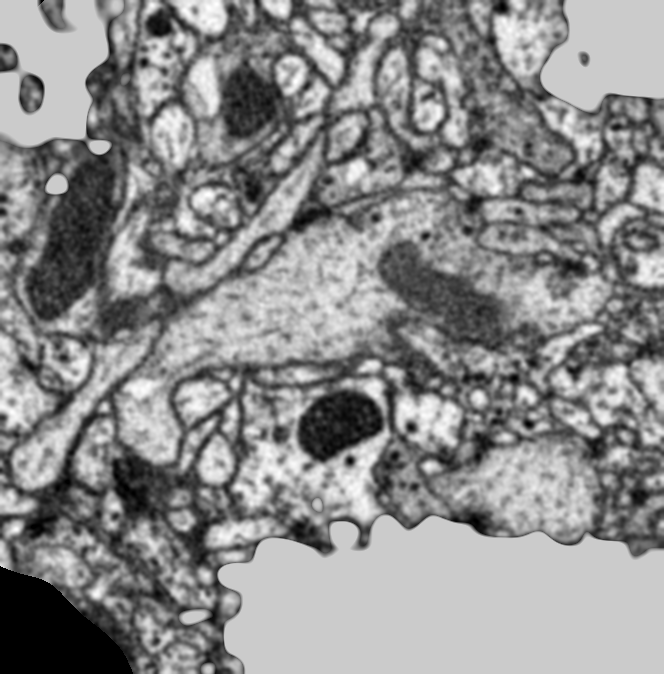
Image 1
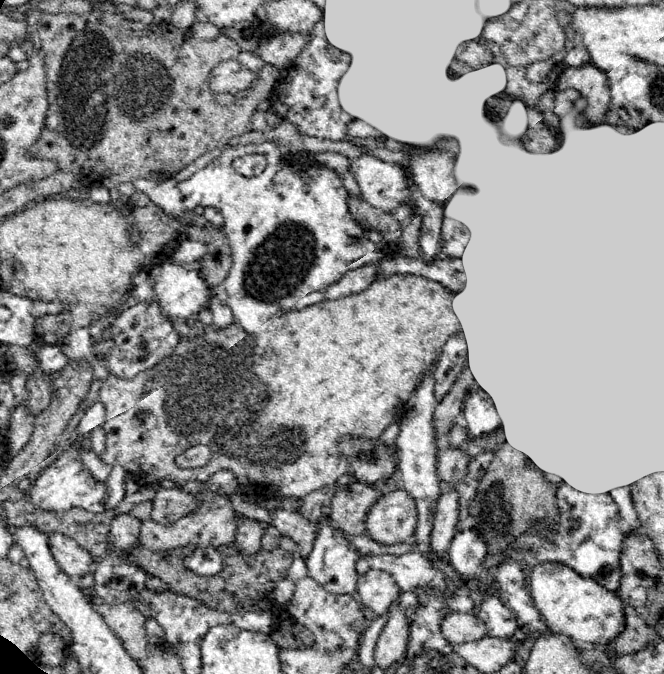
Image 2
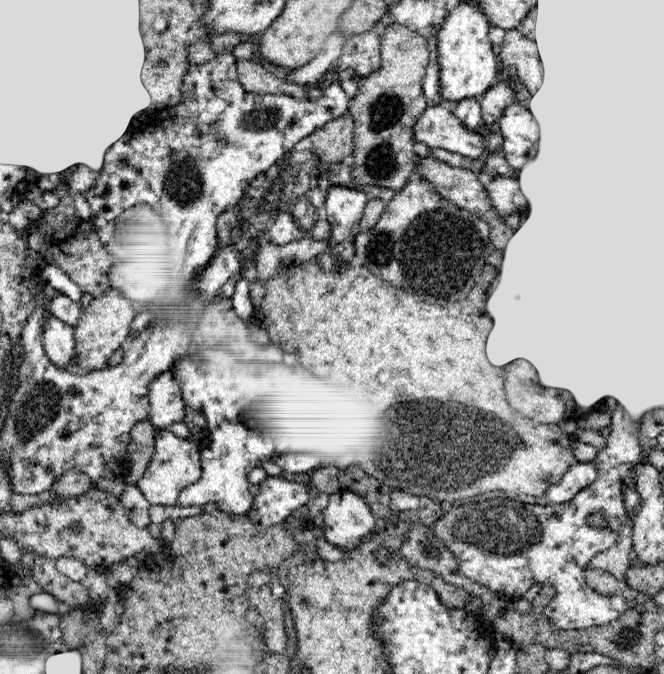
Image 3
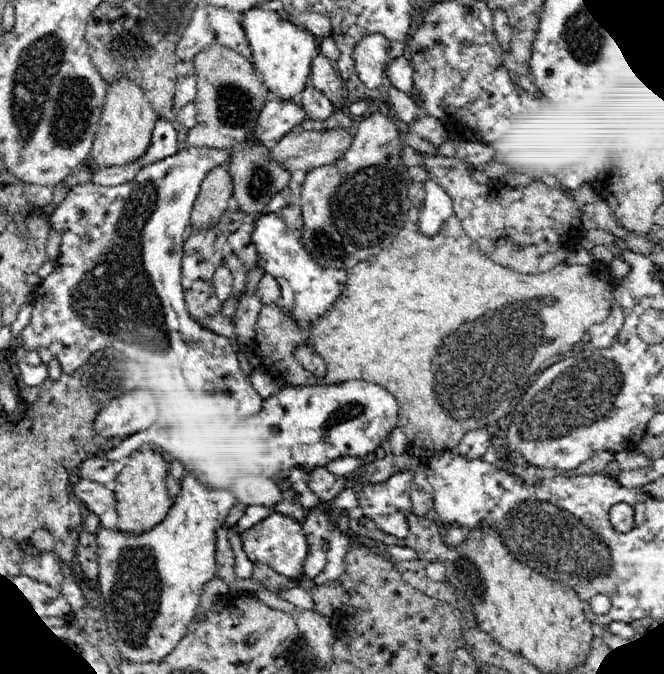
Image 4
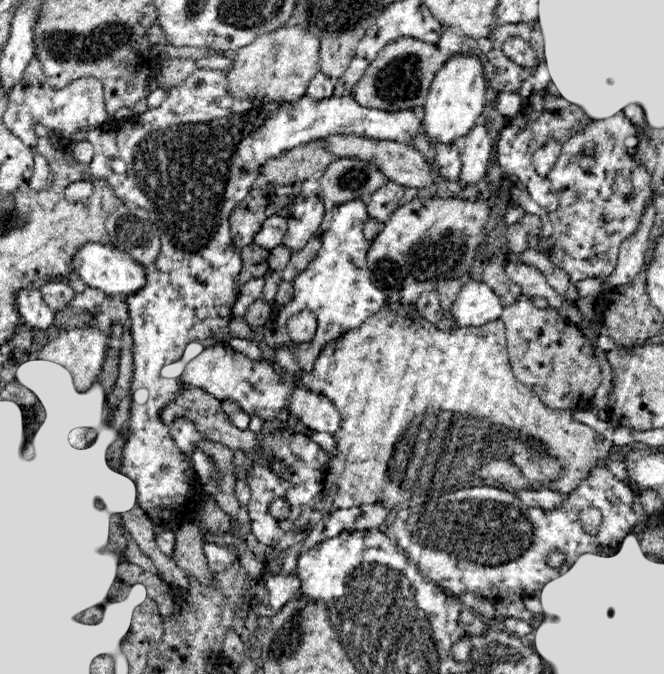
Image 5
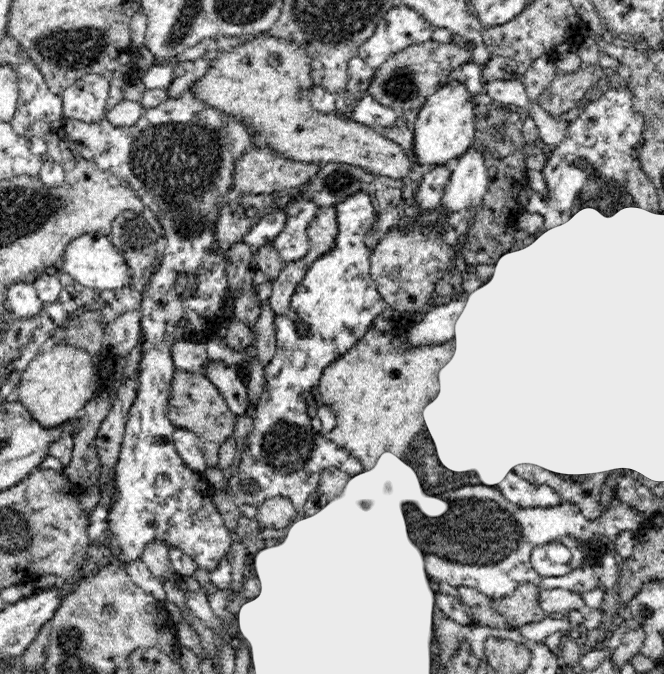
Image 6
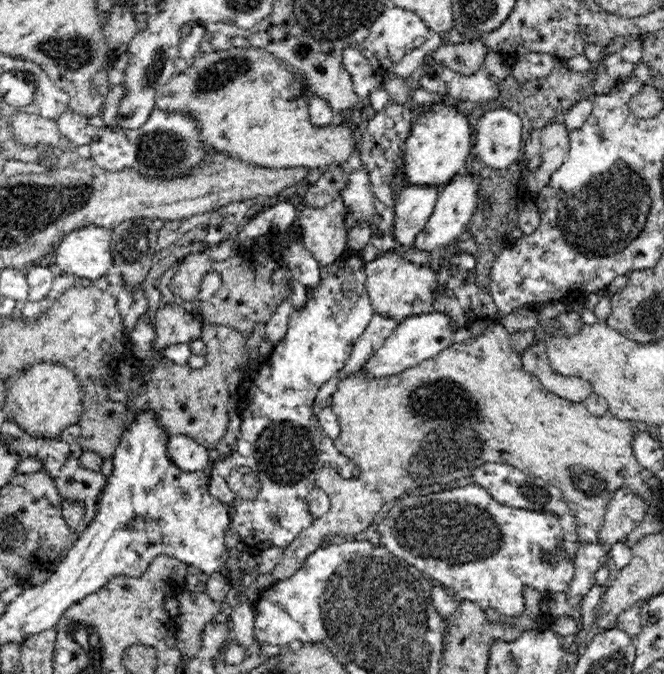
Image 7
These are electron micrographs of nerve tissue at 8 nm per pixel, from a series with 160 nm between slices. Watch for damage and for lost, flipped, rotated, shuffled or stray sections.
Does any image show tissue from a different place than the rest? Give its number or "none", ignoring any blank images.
none

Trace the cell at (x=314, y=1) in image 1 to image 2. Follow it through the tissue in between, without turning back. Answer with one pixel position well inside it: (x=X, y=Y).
(x=488, y=655)

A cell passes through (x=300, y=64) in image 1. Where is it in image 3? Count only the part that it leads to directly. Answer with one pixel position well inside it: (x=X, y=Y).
(x=439, y=126)

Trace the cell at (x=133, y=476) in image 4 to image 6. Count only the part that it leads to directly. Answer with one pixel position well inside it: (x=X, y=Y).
(x=54, y=386)

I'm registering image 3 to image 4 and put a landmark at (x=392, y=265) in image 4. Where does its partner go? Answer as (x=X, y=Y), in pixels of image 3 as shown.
(x=423, y=315)

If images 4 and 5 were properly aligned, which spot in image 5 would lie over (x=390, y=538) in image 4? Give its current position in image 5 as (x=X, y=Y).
(x=258, y=533)

